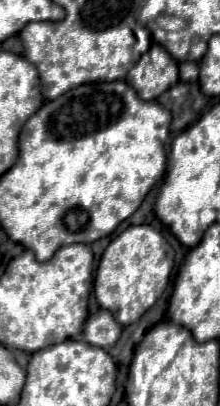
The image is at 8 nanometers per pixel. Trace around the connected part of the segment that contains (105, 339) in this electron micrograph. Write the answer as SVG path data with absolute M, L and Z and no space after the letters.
M105 309L91 315L83 327L83 339L89 345L101 347L101 349L113 347L117 343L119 335L121 335L121 325L117 325L115 317Z

